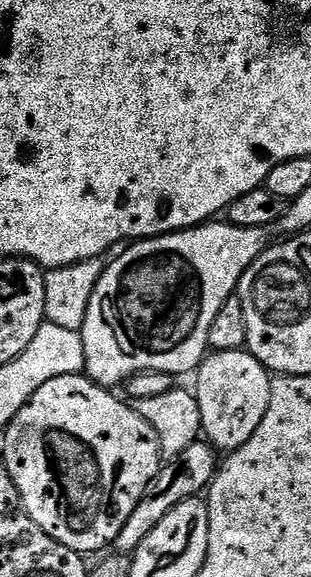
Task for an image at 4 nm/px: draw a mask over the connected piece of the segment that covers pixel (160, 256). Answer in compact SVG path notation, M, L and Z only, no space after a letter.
M209 221L200 224L198 227L187 227L185 231L171 231L168 235L156 235L152 239L141 239L125 246L119 252L121 255L109 267L107 264L101 270L100 279L96 283L94 293L90 297L90 305L84 314L84 324L79 333L82 337L82 349L84 350L84 371L88 378L93 383L99 383L102 387L112 389L115 388L115 383L120 383L120 385L127 384L131 375L137 375L143 371L161 371L177 377L183 377L187 371L189 373L195 372L209 354L208 338L210 337L210 325L214 325L214 317L218 317L218 309L222 309L222 305L226 305L226 301L237 294L240 279L246 273L246 269L263 251L267 251L273 242L272 233L274 233L272 227L242 229L238 225L227 221Z

